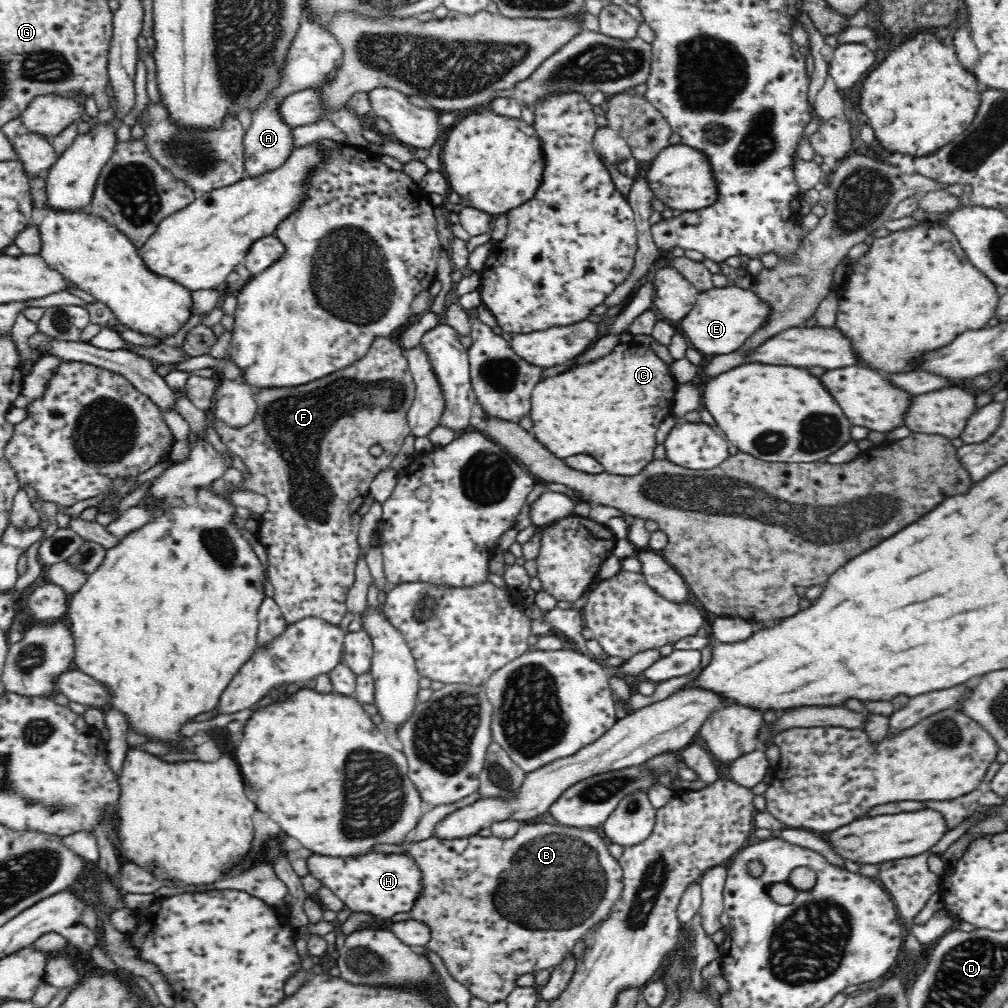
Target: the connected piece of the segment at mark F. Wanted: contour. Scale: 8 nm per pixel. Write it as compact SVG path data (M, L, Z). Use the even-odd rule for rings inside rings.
M376 337L373 344L370 345L368 352L359 358L354 364L337 370L332 374L317 378L316 380L301 384L300 386L291 386L286 388L266 388L257 389L256 401L257 410L254 418L240 428L230 427L226 423L220 421L213 421L212 426L219 434L222 442L226 444L231 452L244 461L250 475L242 474L242 481L245 488L254 491L258 494L263 494L268 501L267 512L262 514L256 521L259 523L259 531L257 532L257 539L262 543L267 554L267 579L270 580L271 585L274 587L273 599L282 611L282 616L289 624L294 624L306 617L322 618L326 623L339 625L344 614L346 614L346 594L355 582L356 562L360 556L365 556L368 549L362 551L358 546L358 533L363 516L358 514L364 497L369 494L369 486L372 480L378 476L382 469L390 468L390 462L394 460L394 456L400 452L402 443L406 437L410 435L410 427L407 421L407 411L413 405L415 396L415 384L412 378L412 373L408 368L407 360L403 354L403 348L400 344L392 341L389 337ZM377 444L382 446L382 454L374 457L370 454L370 448Z

